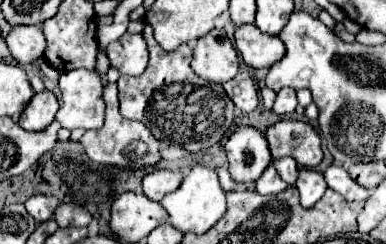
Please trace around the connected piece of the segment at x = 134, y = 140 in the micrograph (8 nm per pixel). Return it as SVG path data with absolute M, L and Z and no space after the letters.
M106 84L104 88L104 102L106 102L106 122L100 130L86 130L80 138L82 146L90 160L104 164L104 166L118 166L118 168L142 168L152 166L158 162L158 140L150 134L150 130L136 120L128 120L118 112L118 88L116 84Z

